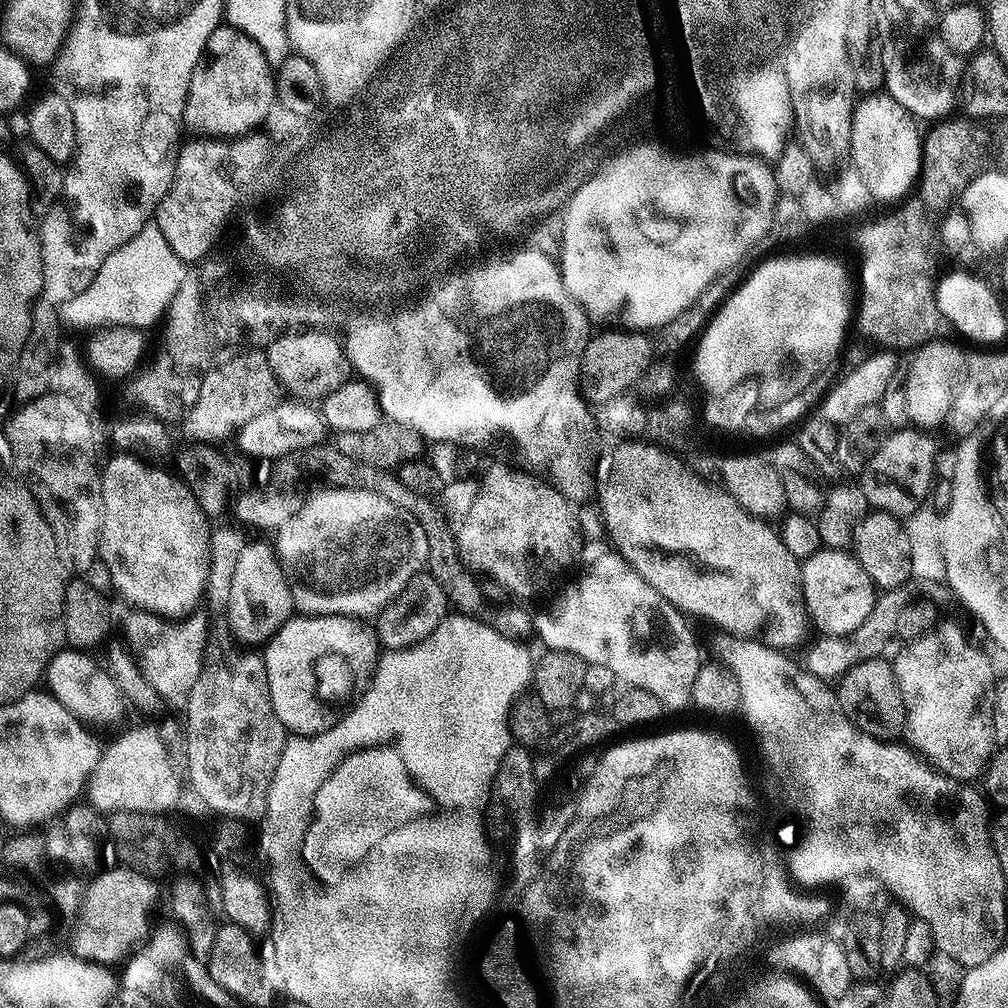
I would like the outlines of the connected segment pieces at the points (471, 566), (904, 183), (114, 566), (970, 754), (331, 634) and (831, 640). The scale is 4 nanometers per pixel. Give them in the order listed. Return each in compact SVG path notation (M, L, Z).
M492 464L485 470L484 477L478 480L477 497L472 500L464 520L459 521L455 535L457 550L469 572L480 578L489 576L506 591L528 600L531 596L542 595L576 559L581 559L582 539L569 500L539 475L515 467Z
M872 94L855 105L852 114L852 151L850 164L856 167L864 188L876 200L892 204L917 187L922 167L922 128L915 116L903 108L888 94Z
M116 454L116 457L107 465L103 465L100 481L102 482L102 526L100 527L100 551L99 559L102 561L102 568L108 571L108 576L112 579L112 584L129 600L133 609L141 612L152 612L155 616L165 618L183 618L197 611L196 603L201 603L202 597L205 595L205 588L208 582L209 572L209 554L208 542L210 535L210 520L204 515L204 512L198 506L198 502L194 498L194 494L190 491L187 484L179 475L167 472L164 468L155 468L155 463L149 462L147 459L141 458L136 454Z
M937 623L931 631L916 640L905 643L892 664L901 702L906 710L903 731L908 734L907 743L935 771L952 780L972 782L988 767L994 755L992 743L992 664L968 644L963 634L952 624Z
M293 615L271 640L263 645L262 655L274 714L292 736L317 736L340 721L357 698L368 689L368 681L376 672L376 661L382 655L382 645L376 633L363 619L354 616Z
M901 587L877 595L874 610L870 610L870 615L866 618L866 622L862 622L862 626L858 626L858 630L854 630L845 636L821 635L816 638L820 640L814 641L812 649L808 652L806 670L822 681L836 682L841 677L844 677L852 667L858 666L859 663L877 659L883 653L880 651L883 650L884 643L897 635L899 616L903 614L905 608L910 604L910 599L908 599L906 592Z

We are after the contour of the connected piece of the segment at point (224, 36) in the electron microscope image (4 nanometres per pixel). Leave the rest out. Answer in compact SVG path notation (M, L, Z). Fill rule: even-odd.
M231 26L214 29L204 47L204 55L194 66L188 83L188 93L184 98L183 127L204 138L235 138L251 133L256 120L259 120L265 108L268 108L271 88L267 69L268 57L260 49L258 42Z

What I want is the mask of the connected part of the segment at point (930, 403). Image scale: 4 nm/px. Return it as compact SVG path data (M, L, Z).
M937 338L921 344L919 348L911 353L912 361L908 364L908 377L902 383L902 389L905 392L907 401L907 413L909 415L909 425L915 426L920 430L931 430L947 421L950 414L950 408L954 403L954 394L958 392L960 383L964 378L966 370L965 349L960 349L958 345L951 344L945 338Z

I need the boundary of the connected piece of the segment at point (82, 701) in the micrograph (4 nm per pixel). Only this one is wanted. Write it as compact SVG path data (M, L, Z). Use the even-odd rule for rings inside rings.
M61 650L53 656L46 669L47 687L56 701L70 714L77 716L85 725L112 724L124 716L126 701L120 695L118 686L112 681L107 667L96 660L91 660L89 653L84 650Z

